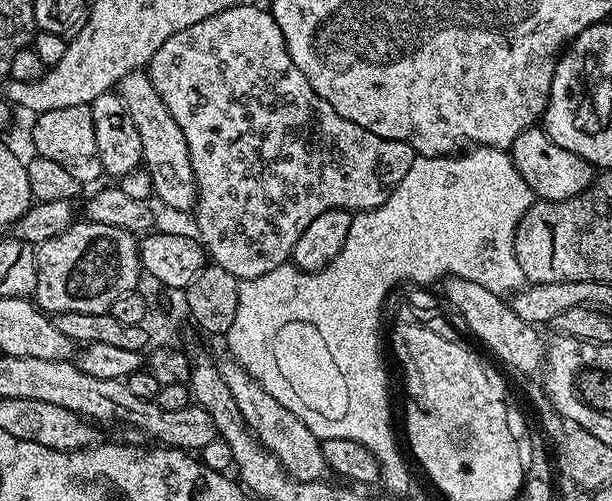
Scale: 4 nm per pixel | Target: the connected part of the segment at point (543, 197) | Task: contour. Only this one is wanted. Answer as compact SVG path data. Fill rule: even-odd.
M542 128L520 132L520 136L516 136L514 143L508 147L508 153L516 164L516 172L524 176L524 184L532 188L535 199L544 202L568 200L587 190L596 177L595 167L588 160L576 156L576 152L568 152L568 148L560 148L560 144L549 138Z

